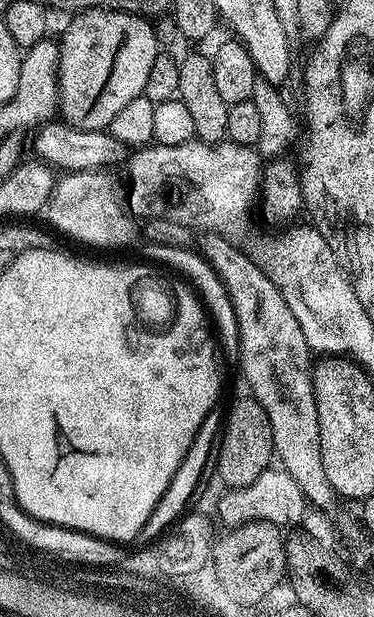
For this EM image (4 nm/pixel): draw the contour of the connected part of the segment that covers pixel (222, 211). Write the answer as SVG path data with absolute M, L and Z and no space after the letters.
M197 138L188 142L180 142L180 146L164 146L151 143L145 148L139 148L131 155L129 162L133 165L134 179L139 174L149 180L147 191L160 194L165 188L174 187L178 191L179 206L177 215L185 225L203 233L215 232L221 236L237 237L238 224L246 224L250 220L250 211L260 196L260 185L264 171L263 161L253 147L245 144L234 144L230 140L223 140L221 144L209 144Z

